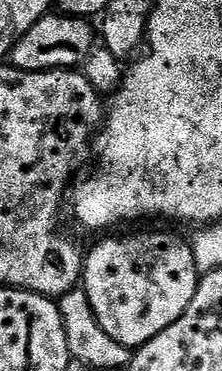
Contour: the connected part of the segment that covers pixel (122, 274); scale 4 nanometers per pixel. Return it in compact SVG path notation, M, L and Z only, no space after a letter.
M131 233L128 237L111 236L115 235L104 236L107 237L104 241L99 241L91 250L89 248L86 250L81 288L87 293L89 306L92 307L93 315L100 327L104 329L105 334L127 349L134 351L140 349L145 343L149 343L149 339L161 335L161 331L165 331L165 327L173 327L173 323L177 323L177 319L181 319L181 315L185 315L185 307L189 307L189 303L193 303L193 295L199 286L201 274L198 271L197 263L194 262L194 251L190 244L186 240L183 242L175 233Z

